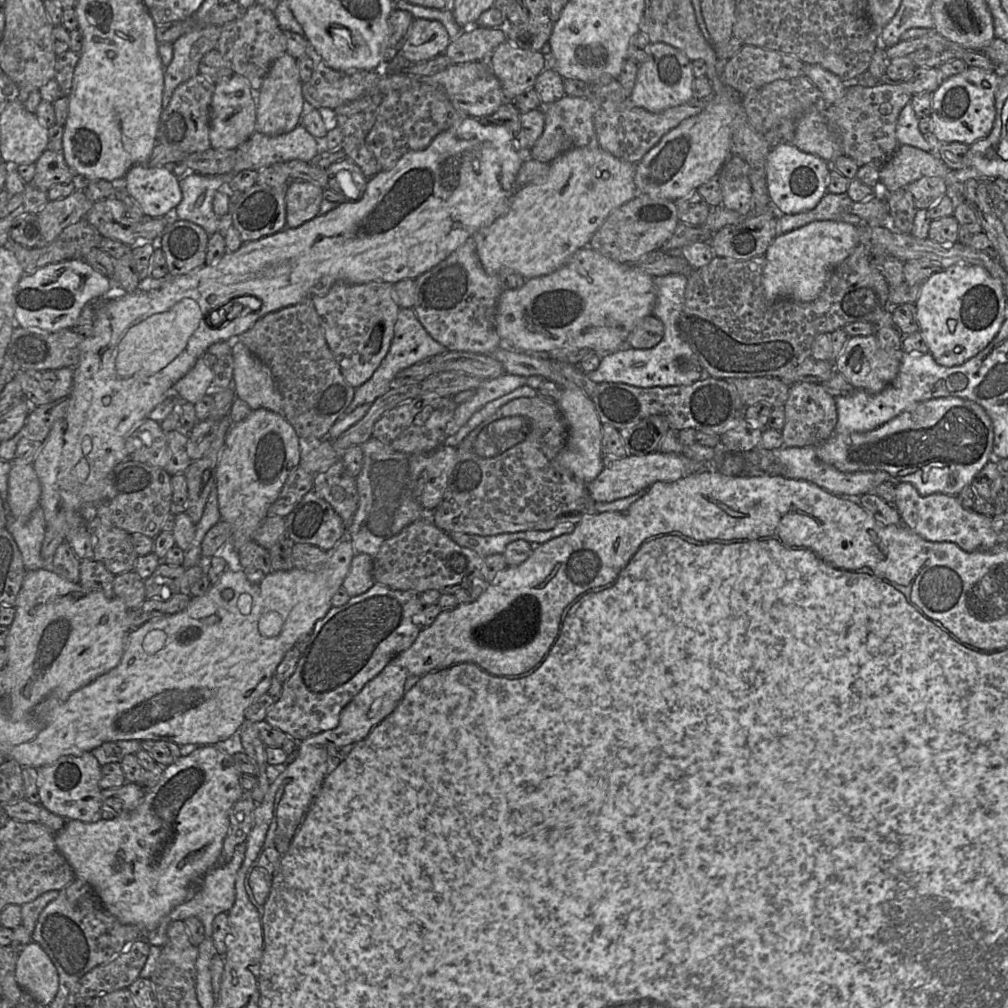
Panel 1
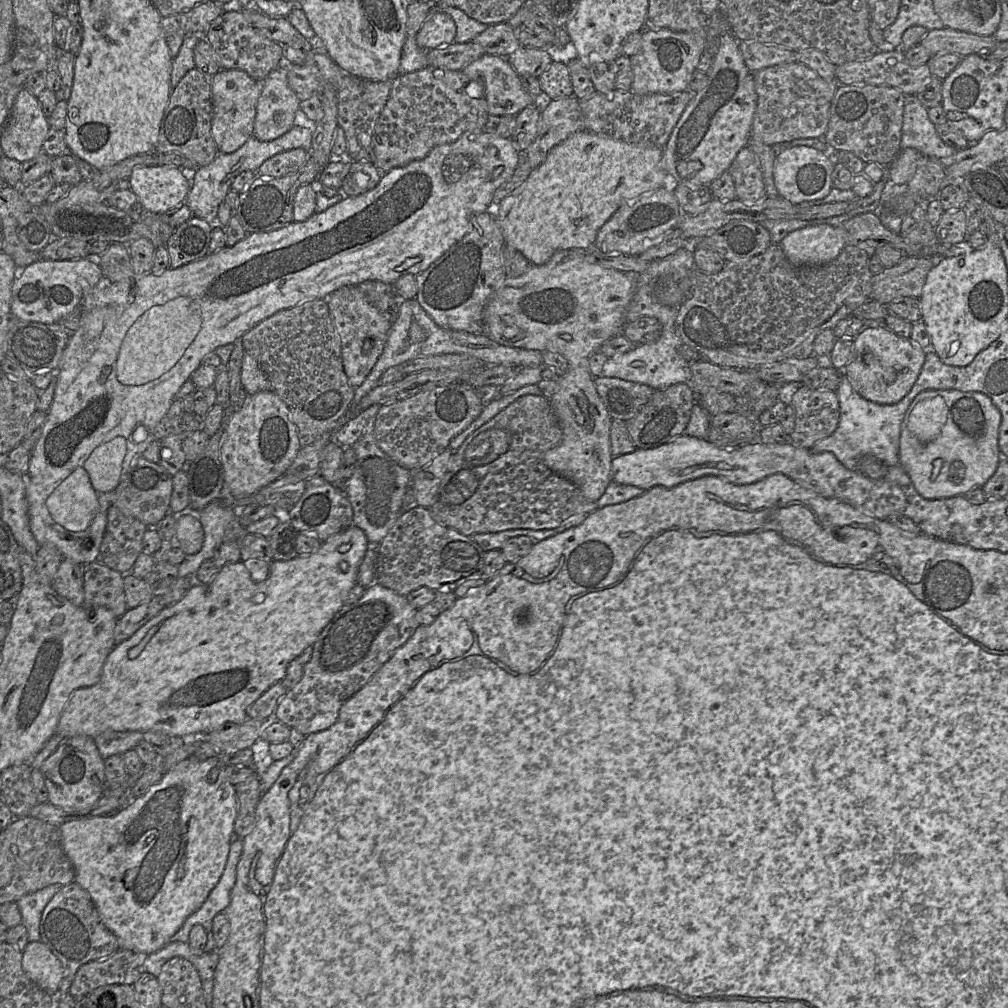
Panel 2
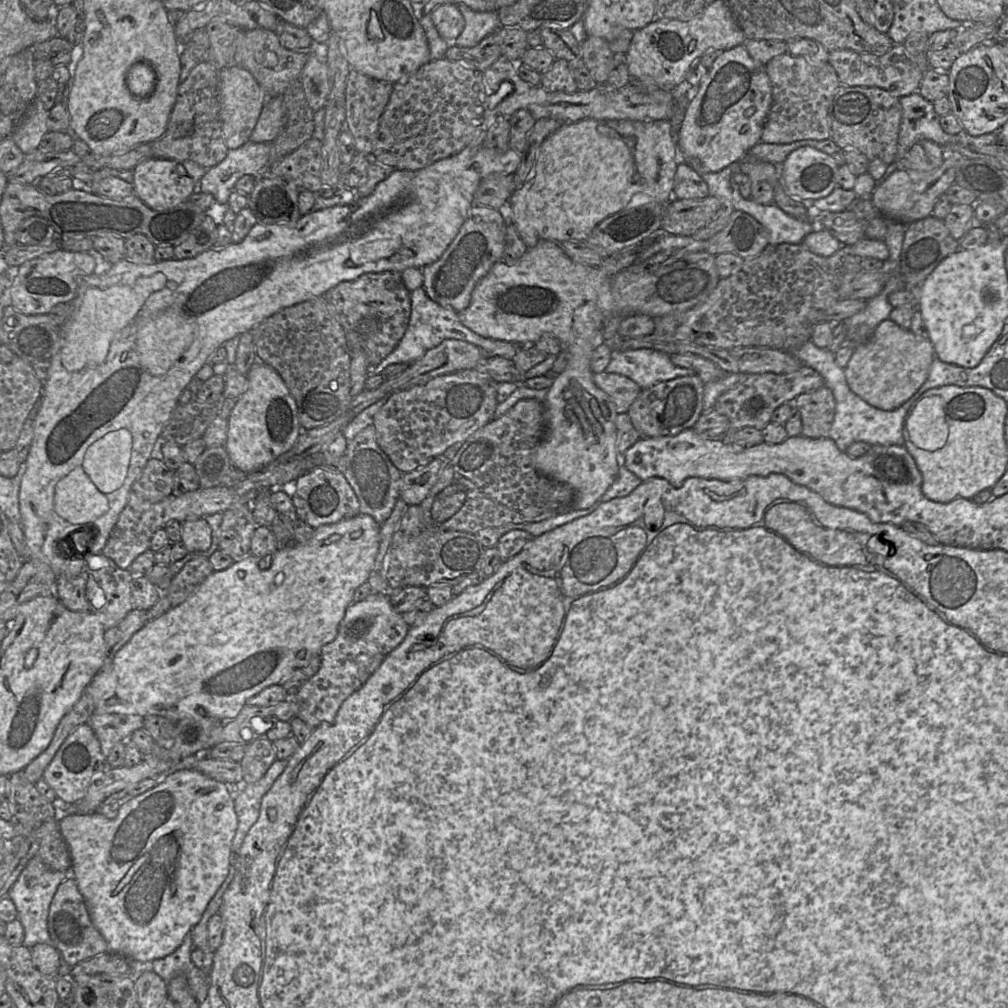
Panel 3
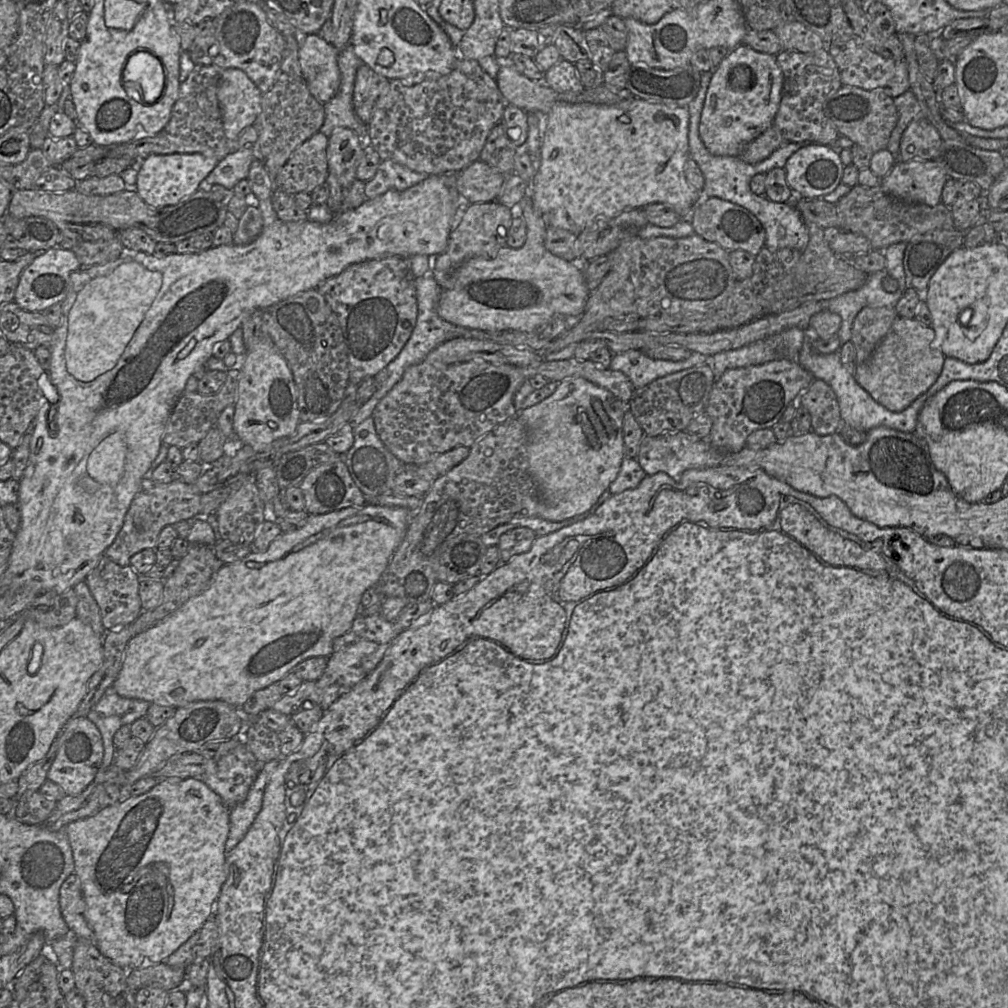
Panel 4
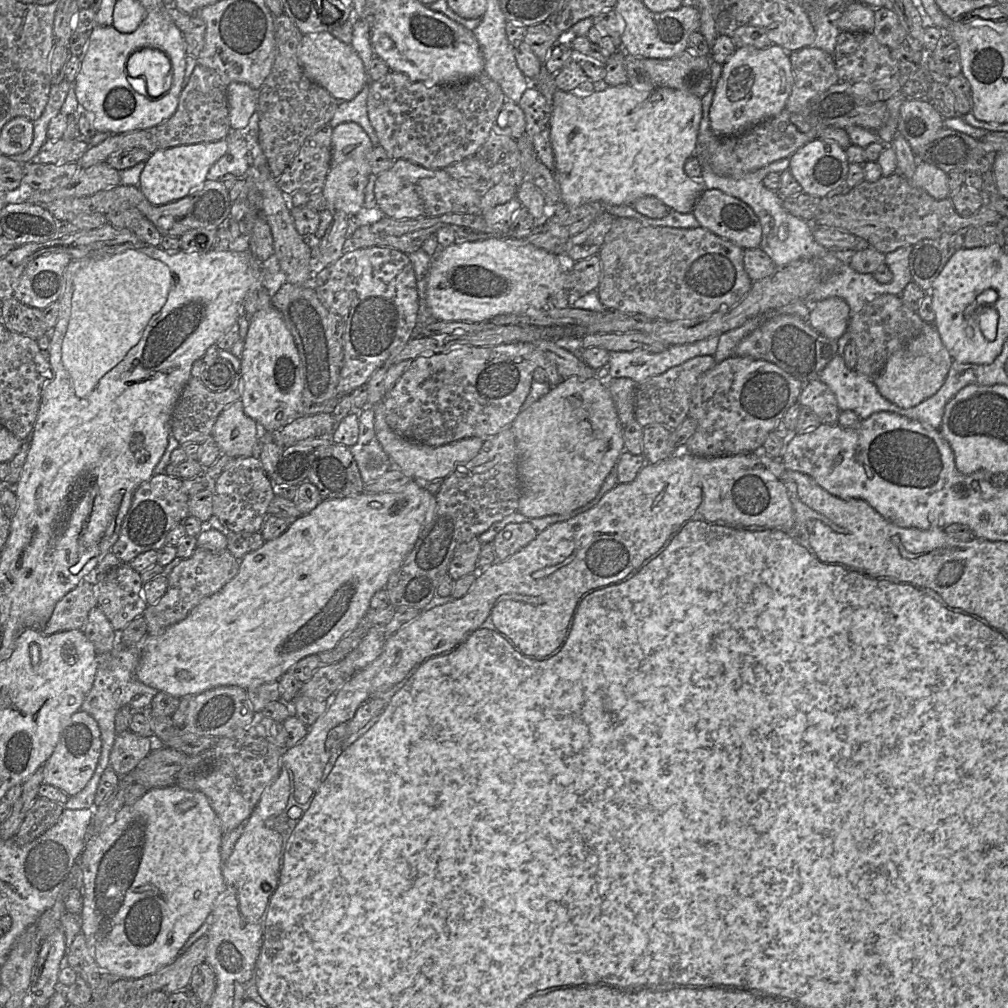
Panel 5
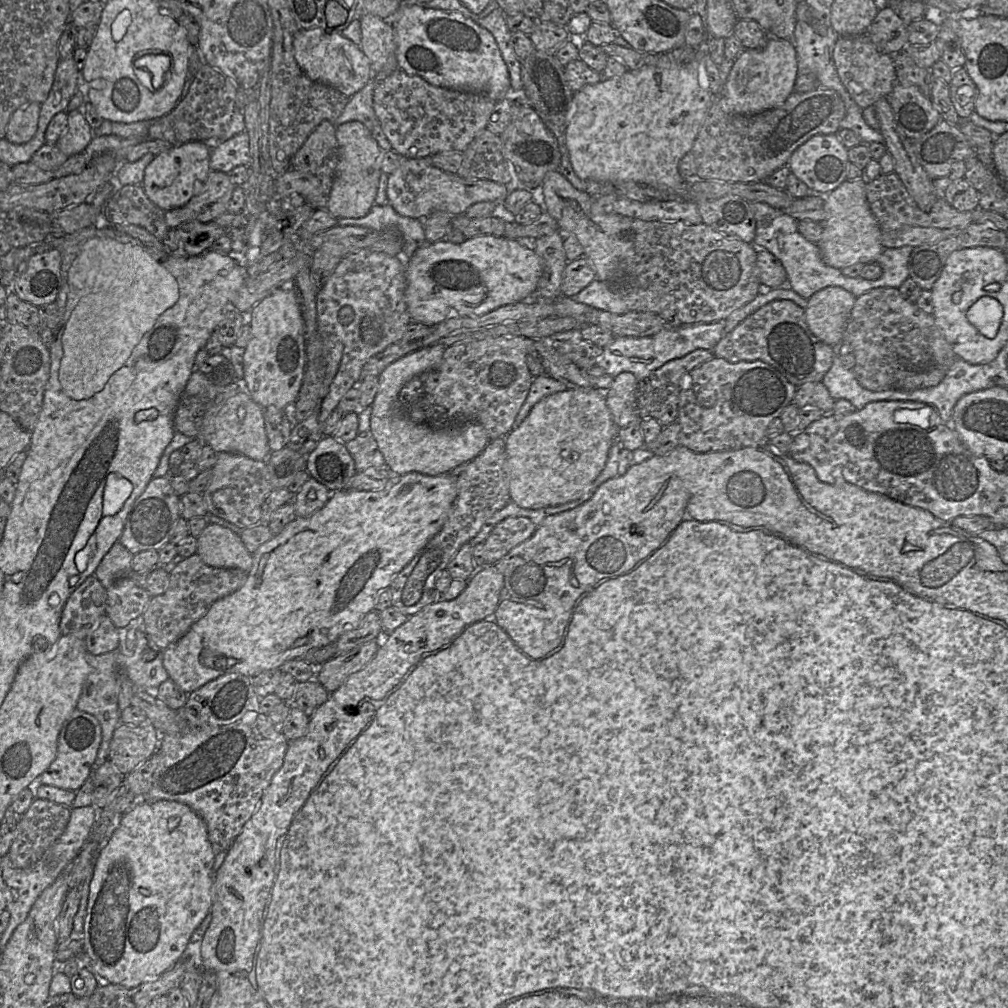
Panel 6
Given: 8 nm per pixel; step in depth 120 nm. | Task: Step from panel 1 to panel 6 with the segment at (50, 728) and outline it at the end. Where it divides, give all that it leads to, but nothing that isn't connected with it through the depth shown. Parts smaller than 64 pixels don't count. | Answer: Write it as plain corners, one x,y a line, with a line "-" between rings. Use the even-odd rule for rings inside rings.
410,472
388,481
382,490
338,490
330,492
326,504
309,517
296,517
280,533
260,545
252,554
253,565
241,588
232,594
215,601
207,613
195,622
187,633
177,642
162,651
163,666
171,679
187,694
199,689
206,683
227,673
239,673
253,677
258,673
280,667
285,661
300,658
309,650
319,649
334,643
344,632
356,628
365,615
375,609
379,593
389,589
392,579
414,558
419,550
433,537
445,523
452,504
457,496
456,477
450,474
438,476

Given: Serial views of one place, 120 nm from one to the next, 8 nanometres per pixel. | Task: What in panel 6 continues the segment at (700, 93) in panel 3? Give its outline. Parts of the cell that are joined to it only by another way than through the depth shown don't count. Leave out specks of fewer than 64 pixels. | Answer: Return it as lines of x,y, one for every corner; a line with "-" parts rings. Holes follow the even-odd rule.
770,38
762,48
758,49
745,49
740,55
734,60
731,71
723,85
721,94
714,94
720,97
720,107
725,113
741,114
741,115
753,115
765,110
770,110
782,105
790,94
794,91
794,85
797,77
798,61
795,46
793,42
784,39

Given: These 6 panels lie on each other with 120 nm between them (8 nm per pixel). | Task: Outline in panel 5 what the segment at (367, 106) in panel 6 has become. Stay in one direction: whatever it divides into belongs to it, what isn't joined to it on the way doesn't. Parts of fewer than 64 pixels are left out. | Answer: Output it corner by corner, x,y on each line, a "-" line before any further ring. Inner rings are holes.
365,84
355,98
349,101
340,102
334,116
328,124
334,129
341,123
354,122
363,128
373,146
379,146
379,139
368,117
368,93
369,84

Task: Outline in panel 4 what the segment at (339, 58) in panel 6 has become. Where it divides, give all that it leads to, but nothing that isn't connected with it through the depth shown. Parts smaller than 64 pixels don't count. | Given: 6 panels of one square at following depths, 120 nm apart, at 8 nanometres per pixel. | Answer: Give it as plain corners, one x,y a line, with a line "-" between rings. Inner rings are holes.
317,34
303,36
299,65
312,96
321,104
335,96
340,86
339,51

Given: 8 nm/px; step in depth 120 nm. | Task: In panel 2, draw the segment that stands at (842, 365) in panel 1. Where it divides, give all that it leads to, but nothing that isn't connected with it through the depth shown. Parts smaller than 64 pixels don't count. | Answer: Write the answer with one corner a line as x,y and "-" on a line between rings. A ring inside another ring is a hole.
885,326
868,327
853,338
851,357
843,374
853,389
866,400
882,405
896,404
912,389
925,357
926,350
910,338
900,337

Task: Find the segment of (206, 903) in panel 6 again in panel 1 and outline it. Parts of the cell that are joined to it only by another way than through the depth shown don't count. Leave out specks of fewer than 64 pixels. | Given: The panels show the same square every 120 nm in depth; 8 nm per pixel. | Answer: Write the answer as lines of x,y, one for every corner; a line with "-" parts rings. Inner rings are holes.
199,746
189,755
180,756
171,765
163,767
163,775
158,784
149,793
145,793
143,801
134,810
122,812
111,820
101,819
90,823
79,820
66,821
65,826
55,834
56,847
71,866
76,878
82,879
91,885
112,915
117,917
123,924
134,925
141,929
142,932
148,933
156,929
161,920
174,907
191,898
200,888
201,880
204,879
205,874
217,865
223,841
229,828
230,812
244,791
239,782
241,774
233,755
217,746

